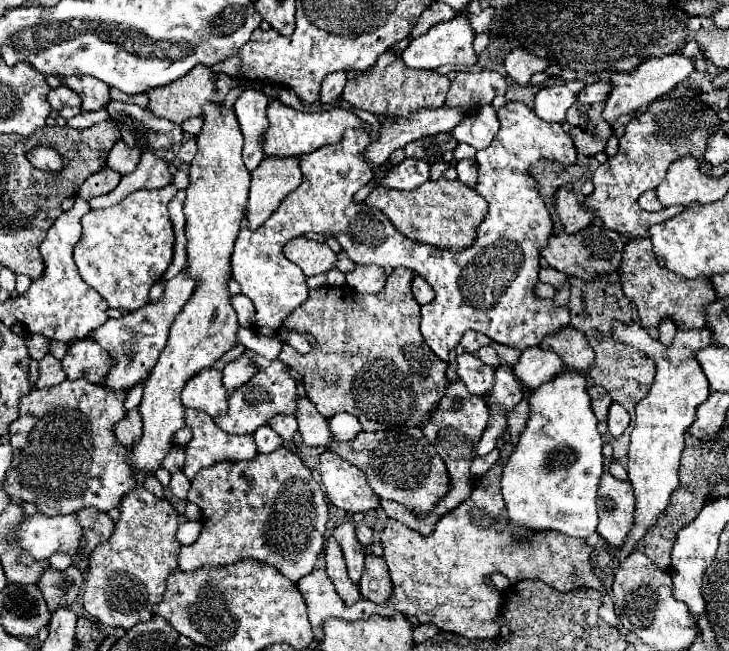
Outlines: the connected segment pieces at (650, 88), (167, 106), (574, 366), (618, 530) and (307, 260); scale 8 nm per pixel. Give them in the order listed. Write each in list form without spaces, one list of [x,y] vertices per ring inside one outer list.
[[[668,54],[668,56],[662,56],[662,58],[644,60],[638,66],[638,70],[634,70],[630,74],[612,72],[610,74],[612,92],[606,98],[602,118],[606,118],[606,122],[612,124],[624,114],[634,114],[638,108],[646,108],[650,102],[654,102],[656,98],[668,94],[674,86],[684,82],[692,70],[694,70],[694,60],[692,58],[686,58],[684,54]]]
[[[198,64],[194,66],[194,70],[190,70],[186,76],[182,76],[180,80],[168,84],[168,86],[162,86],[162,88],[154,88],[154,90],[148,90],[148,98],[150,98],[150,110],[160,116],[160,118],[168,118],[176,124],[182,124],[186,122],[188,118],[202,118],[202,106],[206,102],[214,102],[214,104],[220,104],[224,102],[226,94],[230,88],[234,88],[238,84],[236,78],[230,78],[226,74],[214,74],[210,68]]]
[[[566,326],[566,328],[558,330],[556,334],[546,336],[540,342],[540,348],[556,352],[568,370],[588,374],[590,366],[594,366],[592,346],[588,344],[586,336],[578,330],[574,330],[572,326]]]
[[[604,472],[598,490],[598,534],[614,548],[622,548],[630,528],[634,526],[634,490],[630,482],[620,482]]]
[[[292,238],[284,246],[284,256],[298,264],[306,276],[324,274],[336,266],[336,252],[326,242],[308,238]]]

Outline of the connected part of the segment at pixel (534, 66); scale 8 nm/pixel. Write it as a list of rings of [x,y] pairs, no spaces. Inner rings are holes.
[[[516,48],[512,50],[506,60],[504,60],[504,66],[506,66],[506,72],[510,74],[510,78],[520,84],[520,86],[528,86],[530,84],[530,78],[532,74],[536,72],[544,72],[548,68],[548,60],[544,58],[538,58],[522,48]]]

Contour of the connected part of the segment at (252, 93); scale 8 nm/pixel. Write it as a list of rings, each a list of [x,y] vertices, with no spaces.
[[[244,90],[236,102],[236,118],[244,136],[244,164],[252,172],[264,158],[262,154],[262,134],[266,134],[268,118],[268,96],[256,90]]]

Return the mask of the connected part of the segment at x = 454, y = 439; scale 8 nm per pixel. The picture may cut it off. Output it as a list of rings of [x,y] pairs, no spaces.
[[[456,380],[452,384],[448,384],[446,388],[446,394],[444,398],[440,400],[438,408],[430,414],[430,418],[422,424],[422,432],[424,436],[430,440],[430,444],[436,448],[436,452],[442,456],[442,460],[446,462],[448,466],[448,472],[450,472],[450,490],[442,502],[438,502],[438,506],[432,508],[432,512],[428,514],[428,518],[422,522],[422,520],[416,520],[416,516],[412,516],[412,512],[408,508],[404,508],[402,504],[398,502],[390,502],[390,500],[382,500],[380,506],[384,508],[384,512],[388,514],[388,518],[394,518],[406,526],[410,526],[412,530],[420,532],[422,536],[430,536],[434,532],[434,526],[438,524],[438,520],[448,514],[450,510],[458,508],[464,500],[466,500],[472,490],[473,484],[470,476],[470,466],[476,458],[474,454],[474,446],[478,442],[478,438],[482,436],[484,428],[486,428],[486,422],[488,422],[488,406],[486,406],[486,400],[480,398],[480,396],[474,396],[466,390],[466,384],[462,380]]]

